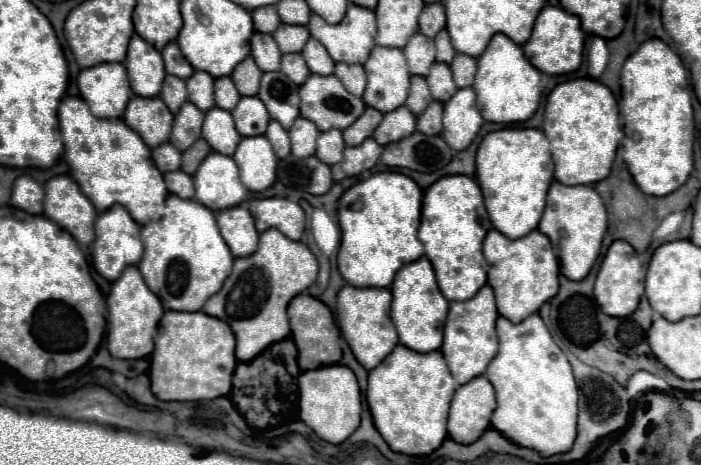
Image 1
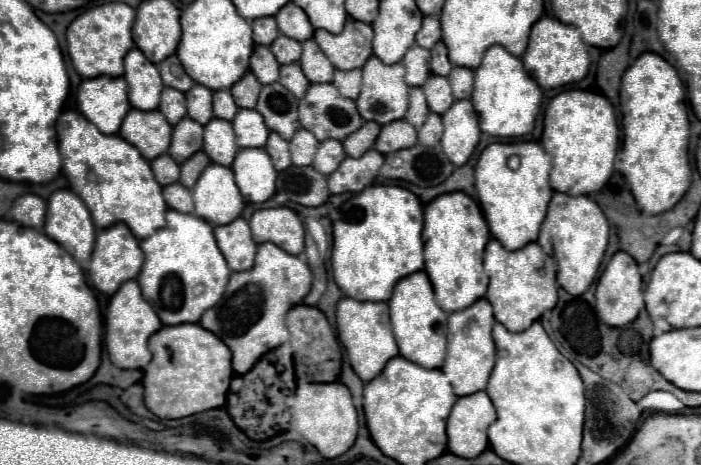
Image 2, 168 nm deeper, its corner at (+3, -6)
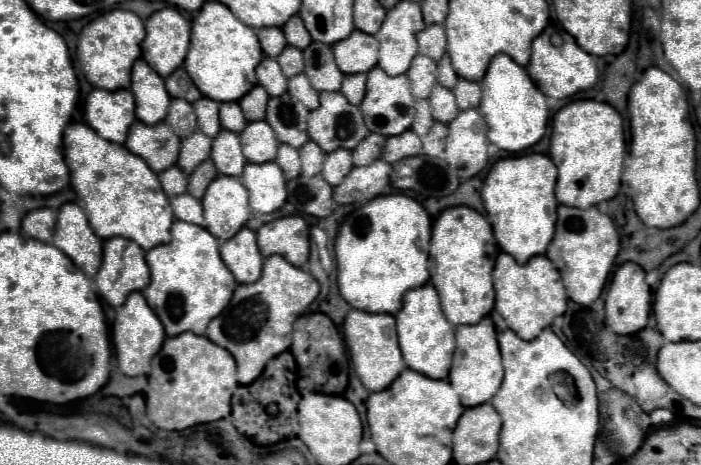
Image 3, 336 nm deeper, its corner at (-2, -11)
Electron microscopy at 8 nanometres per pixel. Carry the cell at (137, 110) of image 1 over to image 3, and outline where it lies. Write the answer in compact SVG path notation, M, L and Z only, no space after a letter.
M136 121L130 127L124 145L128 151L134 151L134 155L142 157L154 173L172 167L180 151L180 139L166 123L146 125Z

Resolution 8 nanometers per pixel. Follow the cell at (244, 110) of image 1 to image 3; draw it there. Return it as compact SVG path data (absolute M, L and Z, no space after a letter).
M250 121L240 133L242 151L252 163L272 161L278 151L278 139L266 121Z

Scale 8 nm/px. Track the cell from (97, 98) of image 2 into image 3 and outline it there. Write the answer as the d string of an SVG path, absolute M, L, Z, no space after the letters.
M92 89L86 99L86 123L106 141L124 143L134 119L134 95L128 89Z

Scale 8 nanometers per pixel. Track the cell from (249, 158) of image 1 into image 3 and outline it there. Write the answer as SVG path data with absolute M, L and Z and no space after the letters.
M274 161L246 163L240 181L250 193L250 209L254 213L272 213L286 201L286 179Z

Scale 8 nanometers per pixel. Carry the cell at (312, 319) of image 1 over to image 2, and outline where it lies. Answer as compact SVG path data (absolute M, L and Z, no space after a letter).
M299 304L293 310L289 310L285 322L287 322L289 334L291 334L295 358L299 356L295 362L299 376L307 376L307 380L311 380L311 382L335 382L341 372L341 344L339 344L335 332L331 330L325 314L319 308Z

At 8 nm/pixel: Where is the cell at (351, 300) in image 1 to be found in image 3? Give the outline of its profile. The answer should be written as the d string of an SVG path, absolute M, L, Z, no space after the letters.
M350 309L350 313L344 319L342 334L354 369L356 369L362 385L368 391L386 389L406 367L402 353L400 353L400 347L398 347L394 315L390 315L390 313L366 313L366 311Z

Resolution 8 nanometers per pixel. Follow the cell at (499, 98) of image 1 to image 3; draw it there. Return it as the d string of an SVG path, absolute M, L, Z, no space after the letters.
M498 53L480 81L482 87L482 101L478 105L478 113L484 117L488 125L488 141L494 143L496 147L518 153L542 139L546 133L546 123L548 123L548 105L546 105L546 95L538 91L534 81L530 79L528 71L518 65L512 57L506 53Z

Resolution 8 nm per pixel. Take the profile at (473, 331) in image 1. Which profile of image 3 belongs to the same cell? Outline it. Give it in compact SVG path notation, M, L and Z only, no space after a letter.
M490 315L482 317L482 321L474 325L458 325L456 327L456 351L454 351L454 361L450 369L450 383L458 393L458 399L462 399L464 407L476 407L478 403L488 403L504 377L502 369L502 359L500 359L500 349L496 341L496 327Z

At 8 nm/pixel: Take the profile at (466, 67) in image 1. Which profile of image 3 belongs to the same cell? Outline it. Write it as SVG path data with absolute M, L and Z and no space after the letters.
M458 79L458 83L454 85L454 95L456 95L456 103L460 109L470 109L470 107L478 107L482 91L480 91L480 83L476 81L468 81L468 79Z

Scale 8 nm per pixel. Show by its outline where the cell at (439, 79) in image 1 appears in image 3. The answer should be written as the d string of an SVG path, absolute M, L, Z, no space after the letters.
M434 85L432 93L428 97L430 107L432 107L432 117L440 123L448 123L450 119L454 119L454 115L458 115L458 105L454 99L452 89L442 87L442 85Z

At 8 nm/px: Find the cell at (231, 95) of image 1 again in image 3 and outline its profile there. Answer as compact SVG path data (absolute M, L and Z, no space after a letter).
M236 101L234 103L220 103L220 125L228 131L234 131L234 133L242 131L242 127L246 125L246 119L244 119L244 113Z

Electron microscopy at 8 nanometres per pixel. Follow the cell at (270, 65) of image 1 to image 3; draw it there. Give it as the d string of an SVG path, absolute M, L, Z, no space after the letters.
M264 57L258 67L256 67L256 77L258 77L258 83L268 91L270 97L274 95L282 95L286 91L286 75L282 73L280 65L276 63L276 59L272 57Z

